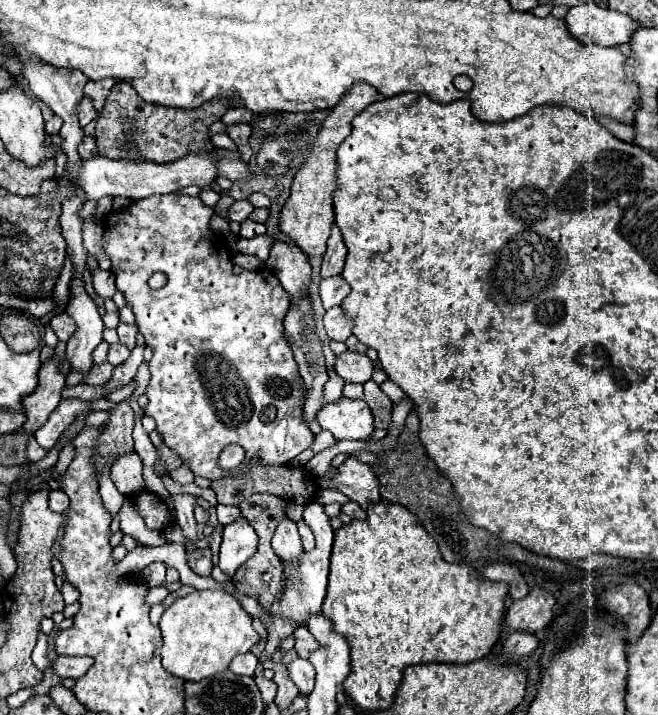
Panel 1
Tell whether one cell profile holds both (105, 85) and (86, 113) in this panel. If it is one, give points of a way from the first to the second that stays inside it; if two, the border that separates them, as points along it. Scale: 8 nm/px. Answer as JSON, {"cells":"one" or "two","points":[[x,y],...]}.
{"cells":"two","points":[[85,95],[88,98],[90,98],[90,100],[92,100],[94,106],[97,108],[97,111],[99,113]]}

